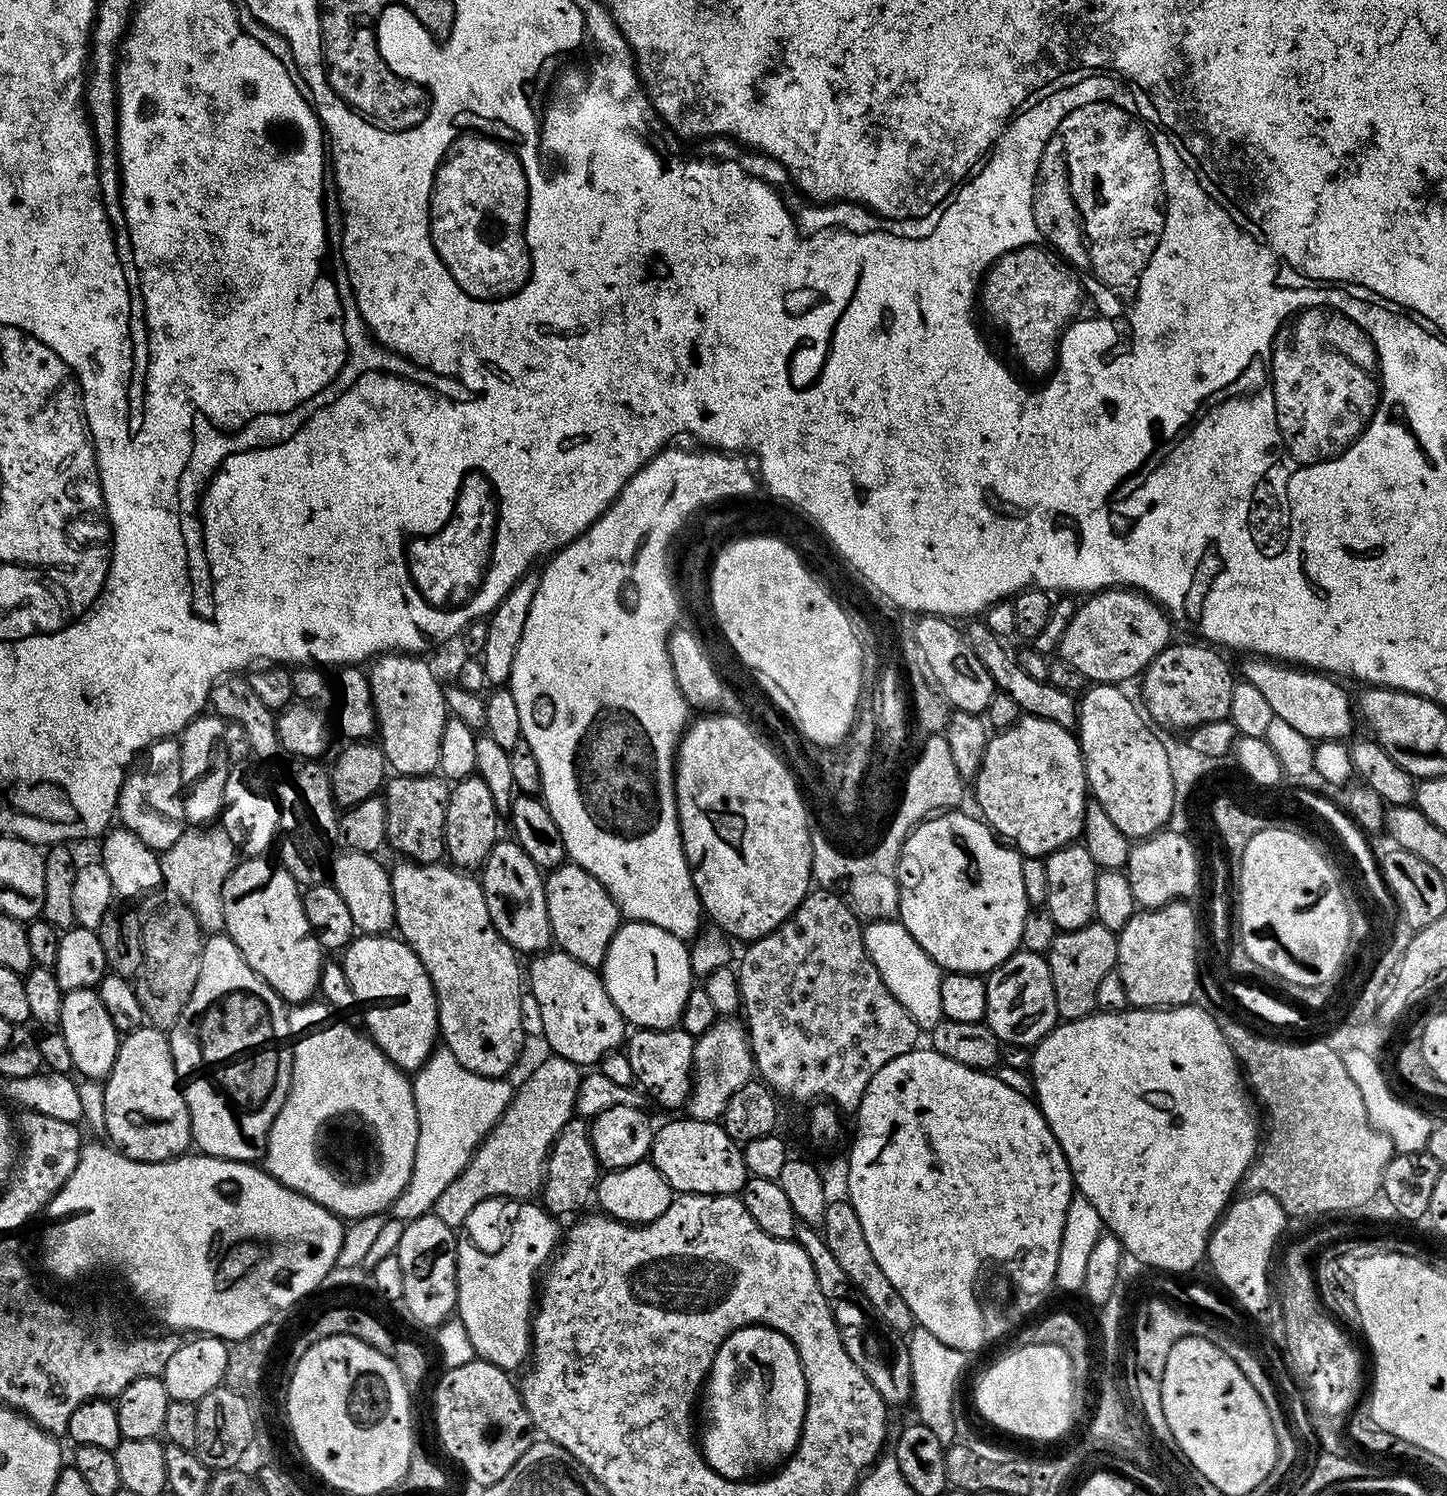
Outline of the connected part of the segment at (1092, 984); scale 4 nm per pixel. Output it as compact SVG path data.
M1095 922L1069 932L1057 931L1046 954L1050 978L1054 978L1054 998L1058 1002L1060 1020L1086 1018L1096 1012L1098 985L1106 974L1113 972L1118 958L1117 933Z

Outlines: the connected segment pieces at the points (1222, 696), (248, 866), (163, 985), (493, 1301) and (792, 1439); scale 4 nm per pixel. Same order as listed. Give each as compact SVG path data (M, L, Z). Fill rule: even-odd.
M1169 644L1145 669L1142 682L1143 707L1149 719L1166 730L1196 728L1200 724L1227 719L1236 678L1217 649L1206 644Z
M267 855L241 859L222 886L224 932L242 950L242 958L289 1005L300 1006L311 1001L320 987L322 949L306 918L301 885L278 862L272 864Z
M173 904L174 906L166 909L164 912L160 912L154 915L152 918L148 917L143 921L143 958L142 966L139 967L139 974L134 978L134 987L136 990L136 997L138 998L139 1005L142 1006L144 1012L145 1021L154 1028L160 1031L171 1031L171 1028L177 1024L178 1018L181 1017L182 1010L185 1009L186 1002L189 1001L190 994L193 993L194 985L198 980L198 970L200 969L200 952L203 948L204 934L201 928L198 926L197 919L194 918L194 914L189 908L181 904Z
M495 1196L489 1200L483 1200L474 1210L470 1210L470 1218L466 1230L459 1233L456 1242L456 1311L455 1315L466 1326L466 1334L470 1334L470 1342L474 1346L476 1356L482 1360L490 1361L494 1366L505 1370L512 1368L523 1369L530 1356L532 1347L532 1318L534 1315L534 1289L538 1284L538 1277L545 1271L546 1265L551 1261L558 1245L562 1240L562 1228L556 1225L557 1217L553 1213L544 1211L543 1207L536 1202L522 1200L509 1200L502 1196Z
M753 1326L750 1328L740 1328L734 1334L730 1334L726 1338L726 1342L722 1342L722 1346L718 1350L718 1354L712 1363L712 1371L706 1381L706 1396L708 1392L708 1416L712 1419L712 1424L708 1424L704 1428L704 1444L702 1440L702 1451L704 1460L718 1474L722 1474L728 1480L747 1480L755 1477L759 1468L772 1468L783 1465L784 1461L795 1452L800 1435L802 1434L802 1426L806 1418L806 1406L808 1405L808 1387L806 1386L806 1378L802 1370L802 1362L796 1353L796 1347L792 1345L791 1340L785 1338L781 1332L775 1332L773 1328L765 1328L763 1326Z

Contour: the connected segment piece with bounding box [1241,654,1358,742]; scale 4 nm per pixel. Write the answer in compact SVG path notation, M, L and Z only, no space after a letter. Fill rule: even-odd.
M1255 654L1243 660L1245 660L1241 673L1243 679L1258 687L1269 701L1276 717L1285 720L1298 734L1313 742L1348 740L1347 736L1351 734L1356 720L1358 722L1357 713L1354 711L1354 700L1353 697L1352 700L1348 697L1346 689L1336 685L1339 683L1331 675L1305 670L1299 666L1285 665Z

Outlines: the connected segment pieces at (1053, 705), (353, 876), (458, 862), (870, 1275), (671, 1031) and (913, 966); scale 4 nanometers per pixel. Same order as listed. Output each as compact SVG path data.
M972 622L969 624L972 625L966 628L966 635L974 654L978 654L978 658L982 658L982 666L986 666L986 670L990 670L990 678L994 678L997 689L1010 694L1010 698L1014 698L1014 702L1018 702L1023 715L1046 718L1069 730L1077 727L1078 700L1075 695L1072 697L1070 693L1055 688L1052 682L1048 680L1030 678L1030 674L1026 674L1026 670L1020 665L1019 659L1015 655L1011 656L1008 653L1007 646L1003 644L1005 641L1001 637L992 633L984 622Z
M340 850L337 853L337 856L333 855L330 860L330 882L334 890L338 890L338 894L342 894L342 899L346 901L346 907L350 910L350 918L354 918L354 926L361 933L369 936L391 933L396 922L396 915L394 914L394 894L389 869L387 867L384 869L371 852Z
M473 774L451 785L446 806L444 850L447 859L455 867L461 870L476 870L483 865L498 839L496 816L498 810L494 806L494 798L490 798L490 786L486 786L481 776Z
M847 1198L829 1199L822 1225L822 1235L826 1246L830 1246L830 1254L834 1254L835 1261L842 1266L842 1270L847 1276L847 1283L853 1289L856 1287L868 1299L869 1306L880 1315L881 1322L896 1332L910 1333L914 1327L910 1306L906 1306L902 1294L898 1294L898 1290L894 1290L890 1278L886 1278L882 1266L878 1266L878 1261L866 1243L866 1234L862 1230L862 1221L858 1218L858 1210L854 1210L851 1200Z
M642 1028L633 1031L626 1040L626 1055L630 1062L630 1070L634 1070L634 1081L645 1093L649 1092L660 1104L669 1104L676 1108L687 1105L688 1098L692 1094L692 1063L694 1062L694 1050L697 1037L691 1036L685 1028Z
M896 918L874 920L864 928L864 945L874 966L878 966L878 974L882 974L882 982L886 982L890 994L902 1002L914 1023L922 1030L938 1026L938 1022L944 1019L940 985L942 970L924 953L922 946L914 942L910 930L906 930Z

